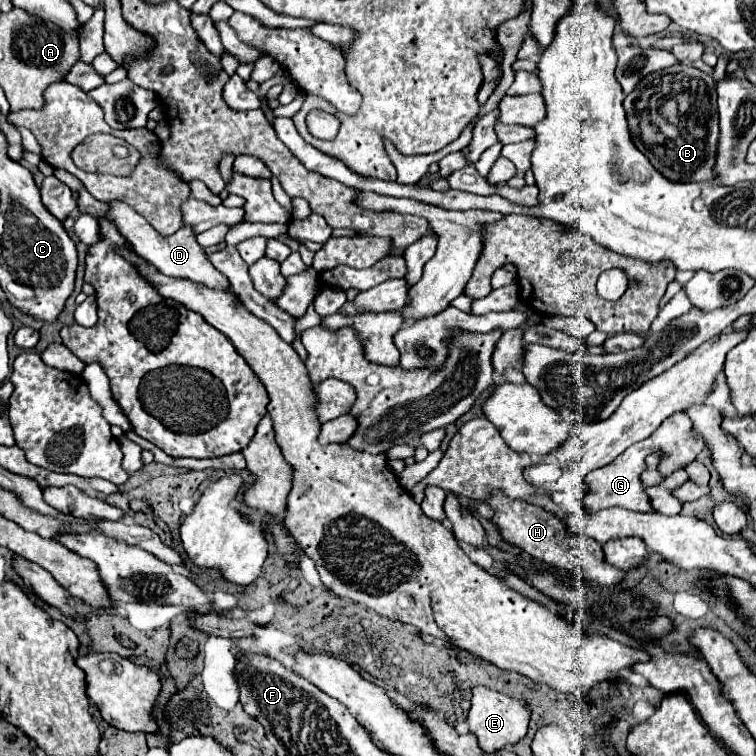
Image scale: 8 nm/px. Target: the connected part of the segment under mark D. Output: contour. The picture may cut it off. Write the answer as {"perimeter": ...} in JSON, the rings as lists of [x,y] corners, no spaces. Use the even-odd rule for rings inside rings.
{"perimeter":[[[121,201],[107,203],[105,219],[117,227],[117,231],[125,237],[125,243],[137,255],[141,255],[143,259],[153,263],[161,273],[165,273],[169,277],[199,281],[199,283],[205,283],[207,287],[213,287],[213,289],[229,289],[231,291],[227,277],[221,275],[219,271],[215,271],[215,267],[211,267],[211,263],[207,261],[203,247],[197,243],[195,235],[191,233],[191,227],[181,227],[175,235],[167,235],[167,237],[159,235],[139,213],[135,213],[131,207],[127,207],[127,203],[121,203]]]}

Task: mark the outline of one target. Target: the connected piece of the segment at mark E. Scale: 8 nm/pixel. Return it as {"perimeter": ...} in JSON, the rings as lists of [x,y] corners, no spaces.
{"perimeter":[[[479,685],[479,687],[473,687],[471,709],[467,713],[467,725],[469,725],[469,731],[477,737],[481,751],[495,753],[509,745],[517,745],[525,737],[527,725],[529,725],[529,713],[521,701]]]}

